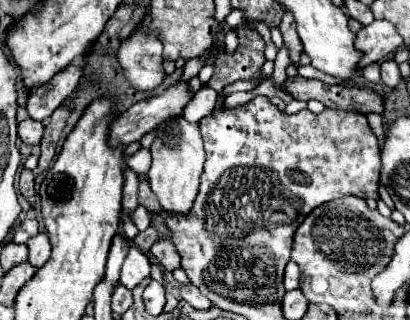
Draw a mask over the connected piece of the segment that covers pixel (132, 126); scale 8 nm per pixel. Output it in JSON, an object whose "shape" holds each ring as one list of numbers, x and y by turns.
{"shape":[[186,82,170,86,164,94,146,98,126,112,122,112,116,122,112,124,112,146,116,144,130,144,134,140,140,140,146,132,154,130,168,118,180,116,182,108,192,98,192,92,188,90]]}

